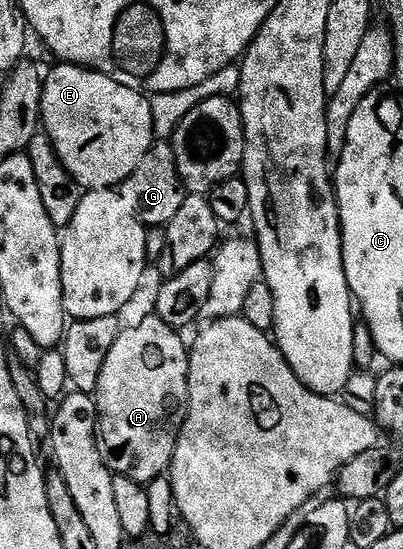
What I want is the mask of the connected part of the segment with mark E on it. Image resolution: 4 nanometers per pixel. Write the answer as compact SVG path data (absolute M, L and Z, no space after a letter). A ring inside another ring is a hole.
M58 63L55 66L50 74L49 72L45 74L43 80L41 128L44 130L45 136L49 137L51 143L56 147L56 155L61 159L63 167L70 172L72 179L76 179L76 183L82 186L83 190L113 189L121 186L122 182L128 179L128 175L132 175L132 171L136 171L136 167L140 167L140 159L144 159L144 155L148 155L151 145L155 144L156 141L150 97L135 86L124 84L118 80L117 76L103 73L97 69L88 69L85 65Z

